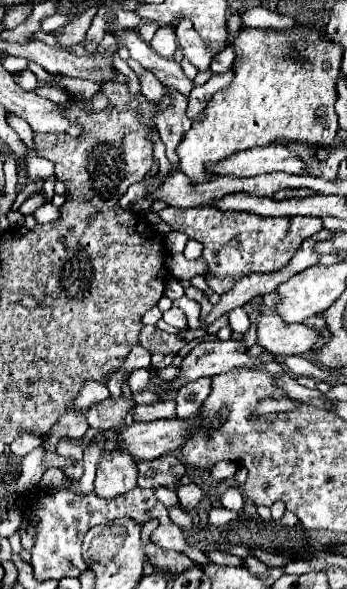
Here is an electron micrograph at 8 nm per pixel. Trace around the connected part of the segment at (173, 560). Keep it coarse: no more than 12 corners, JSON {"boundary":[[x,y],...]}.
{"boundary":[[151,519],[142,529],[142,546],[150,567],[158,571],[182,573],[192,567],[184,553],[164,551],[150,541],[146,526],[158,526]]}

